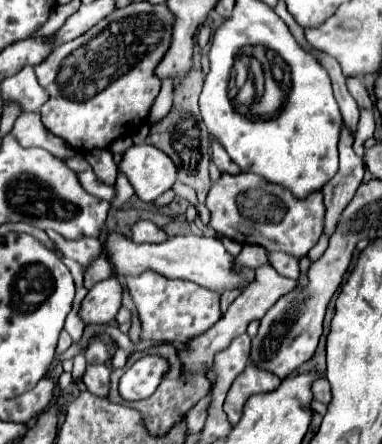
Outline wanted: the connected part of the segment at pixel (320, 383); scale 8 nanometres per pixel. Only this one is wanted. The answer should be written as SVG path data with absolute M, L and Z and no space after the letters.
M327 378L317 380L317 382L313 384L313 392L315 392L315 398L317 398L319 402L323 402L325 406L331 402L331 388L329 388Z

